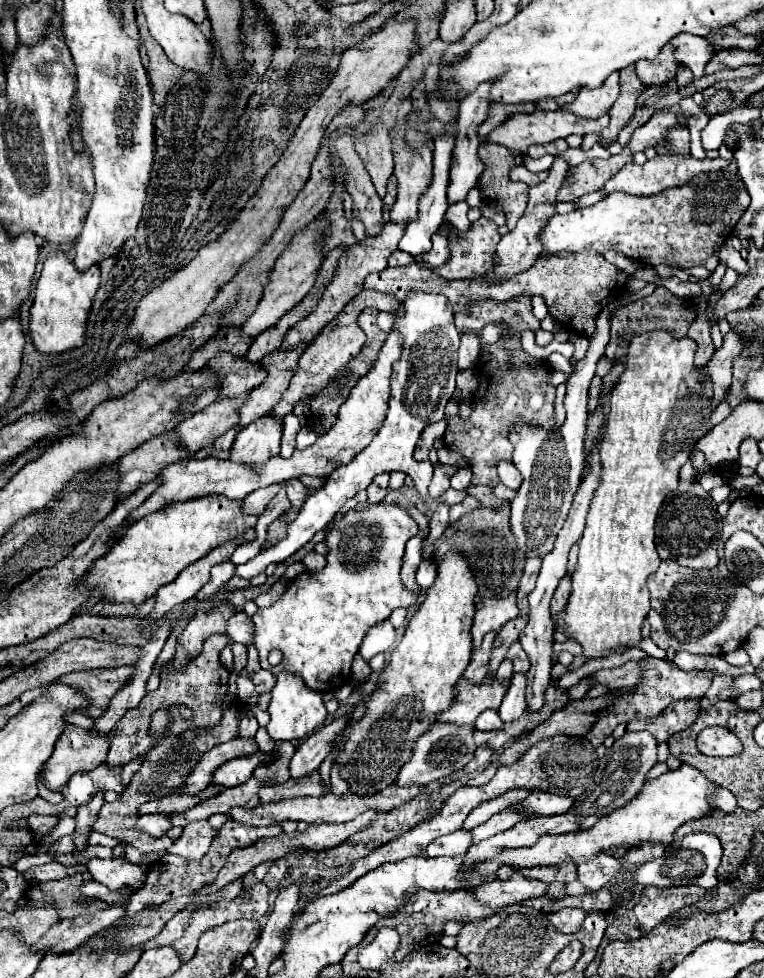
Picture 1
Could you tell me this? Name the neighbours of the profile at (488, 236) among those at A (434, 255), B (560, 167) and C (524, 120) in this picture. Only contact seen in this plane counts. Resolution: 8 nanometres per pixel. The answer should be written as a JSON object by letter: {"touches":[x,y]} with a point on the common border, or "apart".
{"A":{"touches":[444,261]},"B":{"touches":[493,257]},"C":"apart"}

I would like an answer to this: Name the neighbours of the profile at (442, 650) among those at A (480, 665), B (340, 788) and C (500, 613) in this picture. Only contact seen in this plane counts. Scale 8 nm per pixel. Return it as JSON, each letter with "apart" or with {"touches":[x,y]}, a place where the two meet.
{"A":{"touches":[467,664]},"B":{"touches":[341,775]},"C":{"touches":[472,625]}}

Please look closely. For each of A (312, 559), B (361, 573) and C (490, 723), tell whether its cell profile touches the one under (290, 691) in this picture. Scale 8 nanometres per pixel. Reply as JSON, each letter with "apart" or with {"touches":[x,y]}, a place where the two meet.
{"A":"apart","B":{"touches":[301,679]},"C":"apart"}

